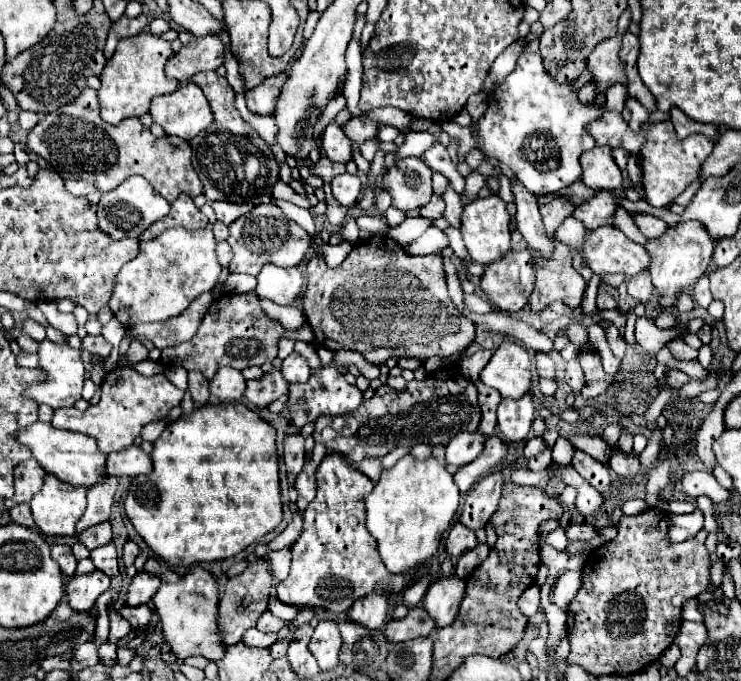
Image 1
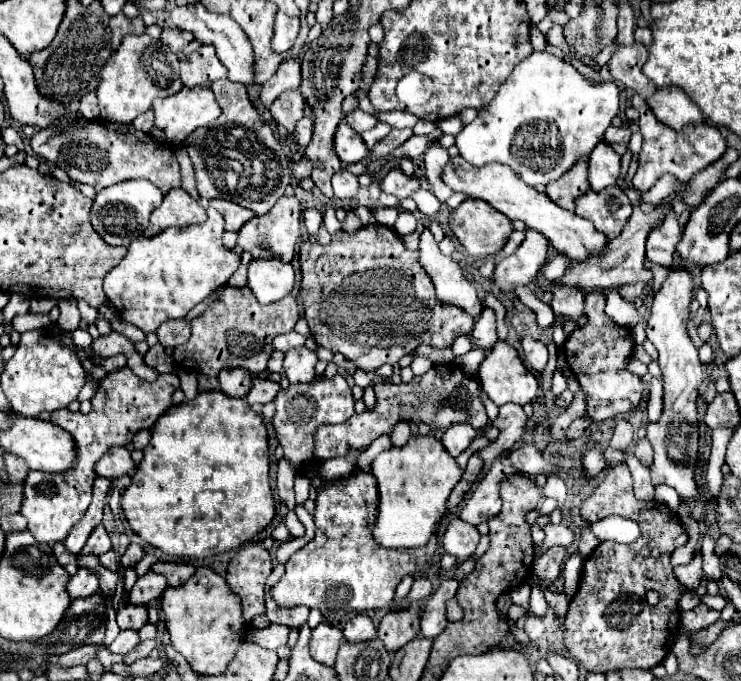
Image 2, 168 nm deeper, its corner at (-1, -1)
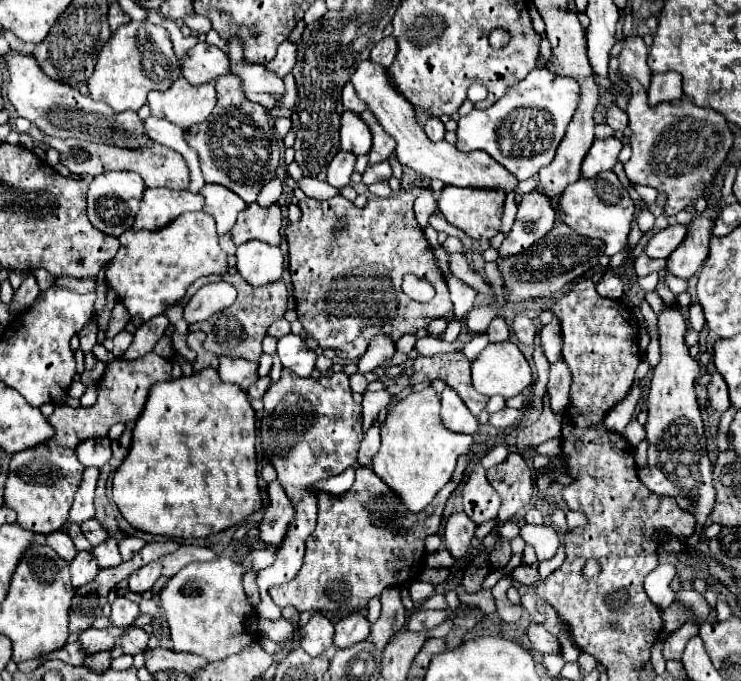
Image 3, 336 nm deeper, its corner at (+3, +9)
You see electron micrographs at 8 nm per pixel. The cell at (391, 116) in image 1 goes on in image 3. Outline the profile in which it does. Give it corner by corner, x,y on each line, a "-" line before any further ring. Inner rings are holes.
364,110
364,114
360,114
360,118
364,122
368,122
370,130
372,130
372,136
374,136
374,144
372,144
372,150
370,150
370,164
376,164
376,162
382,162
382,160
388,160
392,154
394,154
394,148
396,148
396,142
394,138
376,122
376,118
372,118
372,110

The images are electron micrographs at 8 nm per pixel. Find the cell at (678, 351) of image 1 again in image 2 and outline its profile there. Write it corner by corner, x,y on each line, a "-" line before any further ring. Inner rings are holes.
668,266
668,276
660,290
654,294
650,318
648,318
648,340
656,346
660,358
660,370
664,376
664,412
658,424
646,426
646,438
654,448
654,464
650,466
652,484
672,486
680,496
696,496
698,488
694,482
694,464
698,458
698,416
696,398
698,388
704,380
704,366
698,360
698,350
692,344
686,322
690,316
690,302
694,298
692,272
684,266

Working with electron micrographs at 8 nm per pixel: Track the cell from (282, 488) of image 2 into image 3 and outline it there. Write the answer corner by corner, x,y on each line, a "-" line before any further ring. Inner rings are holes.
276,480
272,484
268,484
266,492
268,492
268,506
266,506
262,522
258,524
258,530
260,530
258,538
266,546
278,546
286,534
288,524
294,518
292,502
288,500
280,482
276,482

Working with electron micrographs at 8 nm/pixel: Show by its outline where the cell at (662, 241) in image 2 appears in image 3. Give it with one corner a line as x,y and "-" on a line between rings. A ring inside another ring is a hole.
670,224
668,228
656,232
650,238
650,242
646,246
646,254
650,258
668,258
682,244
682,240
686,238
686,232
688,232
688,226

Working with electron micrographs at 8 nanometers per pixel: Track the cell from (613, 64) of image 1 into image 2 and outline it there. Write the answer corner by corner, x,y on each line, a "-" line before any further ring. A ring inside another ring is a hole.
634,42
630,46
620,46
608,62
612,80
620,86
626,86
626,90
644,96
644,100
648,100
656,92
656,84
642,74
642,64
646,62
646,56
648,48

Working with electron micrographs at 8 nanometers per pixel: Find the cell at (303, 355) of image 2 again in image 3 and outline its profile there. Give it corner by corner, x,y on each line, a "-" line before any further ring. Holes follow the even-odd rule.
286,334
278,340
278,356
286,368
298,376
308,378
316,364
316,352
306,346
306,342
296,334

